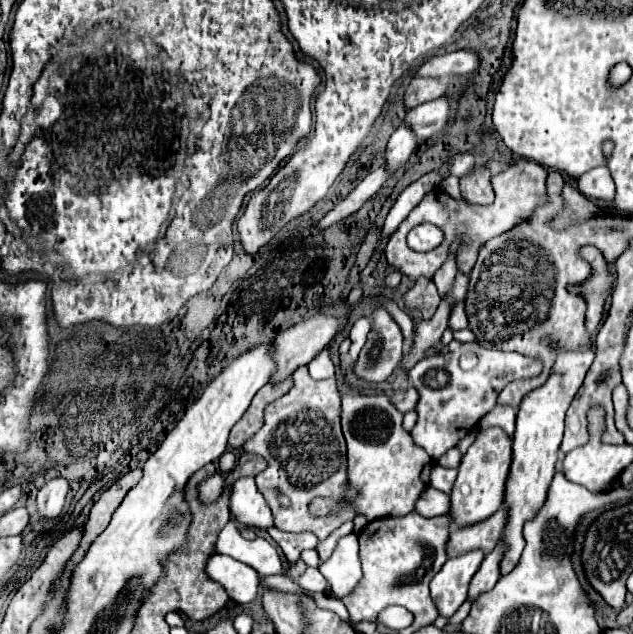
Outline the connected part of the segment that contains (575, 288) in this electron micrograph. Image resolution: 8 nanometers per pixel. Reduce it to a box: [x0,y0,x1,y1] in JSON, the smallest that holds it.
[568,246,613,334]

